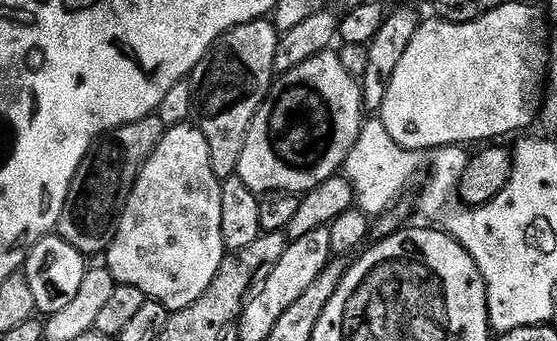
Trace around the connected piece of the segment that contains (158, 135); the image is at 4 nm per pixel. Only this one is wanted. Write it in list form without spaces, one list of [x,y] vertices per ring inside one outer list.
[[[147,115],[111,130],[93,141],[88,148],[88,154],[82,159],[70,183],[58,226],[59,236],[70,242],[80,254],[100,255],[105,252],[106,242],[117,223],[121,206],[127,200],[140,169],[156,150],[156,144],[164,138],[165,132],[163,116]]]

